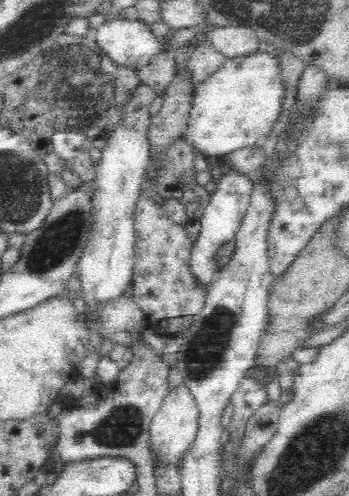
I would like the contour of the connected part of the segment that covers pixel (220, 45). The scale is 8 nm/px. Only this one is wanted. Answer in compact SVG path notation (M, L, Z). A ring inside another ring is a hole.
M216 26L209 34L212 48L226 59L248 56L258 50L259 40L250 27Z

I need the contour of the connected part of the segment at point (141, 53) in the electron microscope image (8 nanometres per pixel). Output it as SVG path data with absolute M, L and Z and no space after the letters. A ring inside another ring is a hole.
M139 18L104 21L92 35L112 61L127 69L140 68L161 51L150 25Z

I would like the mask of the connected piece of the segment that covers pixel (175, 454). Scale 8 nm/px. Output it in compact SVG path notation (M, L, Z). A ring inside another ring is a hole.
M184 381L168 391L154 413L150 426L149 446L151 450L154 450L154 457L158 457L158 461L170 461L172 465L178 464L184 452L194 443L198 432L199 414L196 397L192 395L190 387Z

